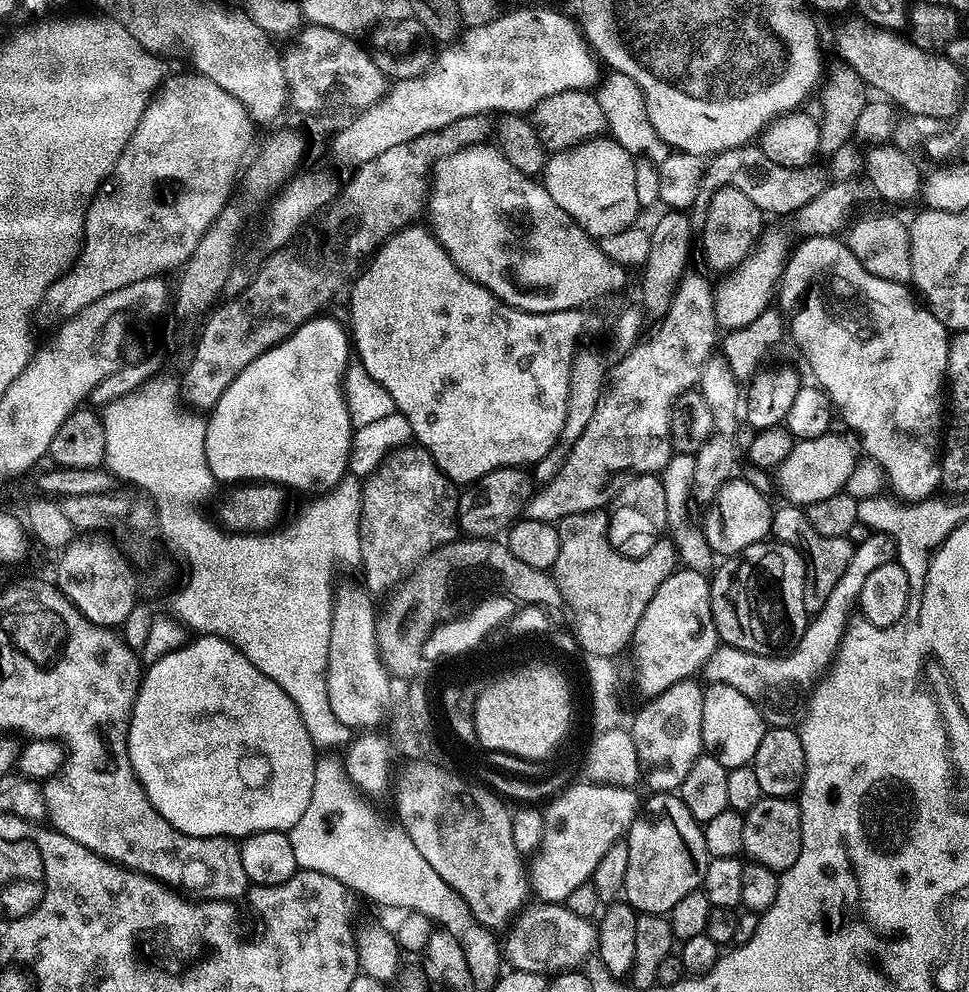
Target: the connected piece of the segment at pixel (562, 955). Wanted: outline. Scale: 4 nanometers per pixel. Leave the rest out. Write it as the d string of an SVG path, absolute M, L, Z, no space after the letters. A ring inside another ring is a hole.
M529 903L511 921L508 937L502 940L503 959L507 963L509 960L517 972L556 974L583 965L596 951L596 924L574 914L564 904L535 903Z

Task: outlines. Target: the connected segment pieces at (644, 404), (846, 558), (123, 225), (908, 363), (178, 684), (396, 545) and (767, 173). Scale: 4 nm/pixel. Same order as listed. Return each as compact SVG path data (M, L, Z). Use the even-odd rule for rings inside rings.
M685 269L679 280L675 298L670 302L664 316L659 317L656 329L648 337L633 344L629 351L611 365L607 373L607 387L600 393L600 400L593 417L587 423L581 437L568 449L568 457L560 473L545 488L537 487L526 505L526 516L530 520L541 520L556 524L570 514L603 509L616 499L617 491L626 478L660 474L674 455L670 442L668 411L672 403L683 392L695 389L700 382L700 370L718 344L718 327L714 316L714 286L698 270Z
M787 502L781 503L781 505L781 508L777 507L772 513L771 535L781 544L794 546L804 555L804 563L808 565L804 601L809 614L815 614L822 610L822 606L826 606L826 598L830 598L834 586L838 583L838 578L842 578L846 566L850 566L854 545L847 536L826 538L822 534L818 534L818 530L814 530L814 526L810 526L808 513L803 507Z
M195 70L187 71L180 72L177 76L169 75L156 89L152 101L146 106L146 110L142 114L142 122L138 122L138 130L134 130L130 142L126 142L126 150L122 150L122 154L114 166L111 176L105 180L104 185L96 192L96 197L90 202L88 212L84 215L84 235L80 246L80 256L72 265L71 271L65 272L59 280L51 284L44 295L43 307L49 308L54 315L60 316L59 318L78 314L83 308L90 306L90 302L94 302L114 290L122 290L122 286L142 282L151 276L163 277L164 272L170 271L171 268L173 270L179 269L194 254L194 246L198 246L202 234L206 234L206 230L216 223L220 217L220 211L233 199L232 187L235 184L237 187L238 184L238 173L242 168L240 159L244 155L246 155L245 157L249 155L248 147L252 144L254 121L248 114L247 106L238 98L234 98L234 94L230 94L222 86L218 86L210 78L201 76Z
M835 235L817 236L816 252L793 251L784 265L782 277L778 283L778 300L780 296L779 311L786 317L786 328L790 333L790 340L800 347L800 352L804 355L804 360L808 363L808 368L812 371L812 376L817 385L823 388L832 401L832 407L840 416L860 435L859 447L865 448L867 459L878 462L881 471L884 472L884 479L887 487L892 487L891 495L904 502L915 502L926 500L933 495L935 488L941 487L940 483L940 458L942 455L942 405L946 400L946 377L948 374L948 342L950 339L949 329L944 327L938 318L934 318L932 311L927 308L910 291L908 284L890 282L886 278L878 278L870 274L858 258L848 249L847 243Z
M197 635L184 647L166 654L166 658L158 658L158 662L147 665L140 689L136 692L136 701L132 704L132 716L128 719L128 753L136 777L154 810L158 810L158 814L162 814L162 818L166 818L174 830L191 836L243 838L253 836L256 832L287 832L296 825L298 818L302 818L302 814L306 814L306 806L310 806L310 794L314 794L318 749L302 722L302 714L298 714L298 706L294 706L290 694L286 694L278 682L266 678L266 674L252 665L233 644L217 636Z
M393 448L362 484L364 501L360 511L360 559L364 564L362 583L369 593L387 593L417 561L443 544L457 539L456 505L458 492L446 473L434 462L425 448Z
M849 142L838 148L834 154L829 155L830 166L828 169L819 162L813 162L804 167L781 166L778 162L773 162L766 157L765 152L756 144L728 148L713 155L705 165L699 192L689 211L708 214L710 200L718 189L732 188L742 191L742 194L754 203L754 206L758 206L761 213L780 214L778 216L791 215L804 204L808 204L810 200L822 194L831 184L832 178L834 182L851 181L852 176L856 172L859 173L862 160L859 151L856 152L853 146L854 144Z

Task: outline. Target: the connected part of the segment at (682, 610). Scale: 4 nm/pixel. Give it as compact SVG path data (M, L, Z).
M681 567L650 598L650 606L646 606L646 614L642 614L630 645L632 664L636 667L636 688L644 698L662 694L662 690L695 677L710 654L716 652L718 637L712 617L711 589L705 573Z

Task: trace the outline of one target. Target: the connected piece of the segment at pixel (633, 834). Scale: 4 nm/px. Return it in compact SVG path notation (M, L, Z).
M652 792L649 800L642 804L642 811L632 822L626 833L630 850L630 866L626 866L626 882L623 899L636 909L637 913L650 916L663 916L672 911L686 894L697 891L704 883L706 866L709 862L706 838L702 824L687 809L683 798L676 792Z

